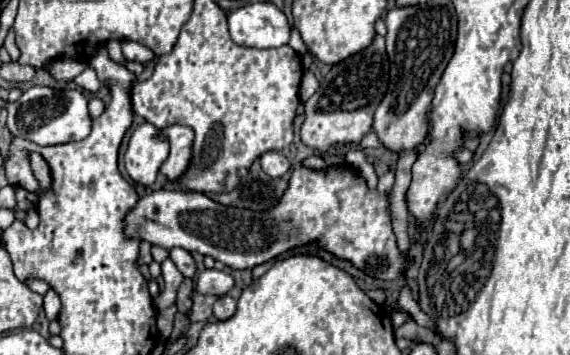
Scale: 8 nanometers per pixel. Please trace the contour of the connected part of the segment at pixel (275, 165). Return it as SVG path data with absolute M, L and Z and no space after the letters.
M270 150L270 152L264 152L260 156L260 166L262 170L272 176L272 178L278 178L278 176L284 176L288 170L290 170L290 162L286 156L282 156L280 152L276 150Z

